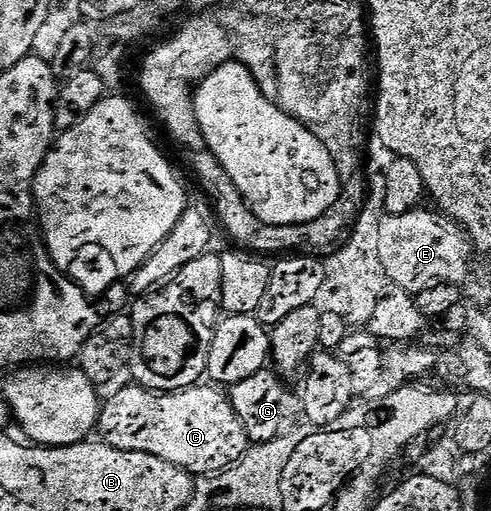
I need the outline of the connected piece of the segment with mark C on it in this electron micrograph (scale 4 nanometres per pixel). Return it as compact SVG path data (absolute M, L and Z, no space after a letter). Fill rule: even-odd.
M195 386L173 392L134 387L117 389L100 420L101 431L106 431L105 443L114 448L164 458L195 478L232 469L251 449L248 430L221 387Z

